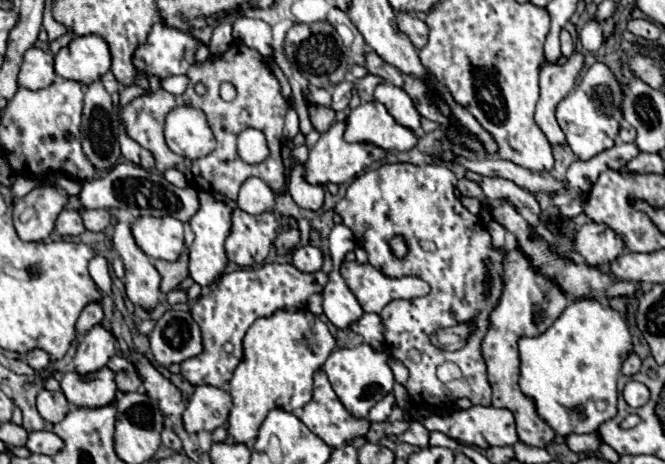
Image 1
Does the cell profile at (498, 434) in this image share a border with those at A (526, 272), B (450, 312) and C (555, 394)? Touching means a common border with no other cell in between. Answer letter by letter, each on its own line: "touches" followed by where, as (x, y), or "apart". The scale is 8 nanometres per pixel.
A: touches (513, 417)
B: touches (481, 405)
C: apart

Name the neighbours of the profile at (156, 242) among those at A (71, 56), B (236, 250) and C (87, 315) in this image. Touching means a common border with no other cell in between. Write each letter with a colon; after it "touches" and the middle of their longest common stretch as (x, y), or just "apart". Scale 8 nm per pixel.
A: apart
B: apart
C: apart

